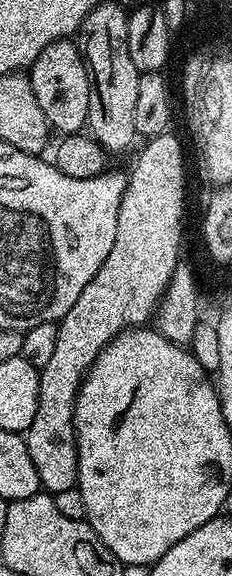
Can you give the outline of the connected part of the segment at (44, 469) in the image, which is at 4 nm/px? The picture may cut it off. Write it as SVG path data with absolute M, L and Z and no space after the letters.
M172 132L158 134L155 138L148 138L142 143L143 151L135 158L135 167L127 174L127 187L121 196L121 208L117 212L117 236L113 236L113 248L109 248L109 256L105 256L105 264L97 268L97 276L85 284L81 291L81 296L73 300L73 308L65 312L65 316L58 321L59 331L57 332L57 344L53 348L53 356L49 364L45 364L39 371L39 395L37 396L37 416L33 416L33 424L25 431L29 456L33 460L33 468L37 468L40 487L46 493L55 495L57 492L76 489L79 480L79 457L77 456L77 444L75 443L75 397L79 391L83 378L89 372L89 368L97 360L97 356L114 340L122 330L132 328L143 328L154 319L156 310L159 309L159 299L163 296L163 290L167 287L167 282L173 276L176 266L180 265L179 245L183 242L183 146L179 143L179 138Z

